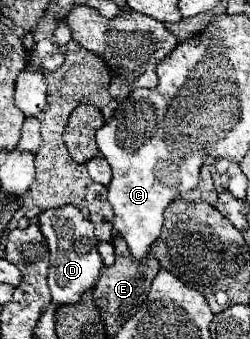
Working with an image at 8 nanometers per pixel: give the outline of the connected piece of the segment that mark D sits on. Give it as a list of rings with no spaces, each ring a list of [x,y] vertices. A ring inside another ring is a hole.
[[[76,205],[46,209],[38,215],[38,227],[48,243],[50,267],[48,267],[48,285],[52,291],[52,303],[56,307],[70,305],[80,301],[82,293],[96,285],[102,269],[102,259],[98,255],[98,239],[94,237],[94,223],[82,215]]]

